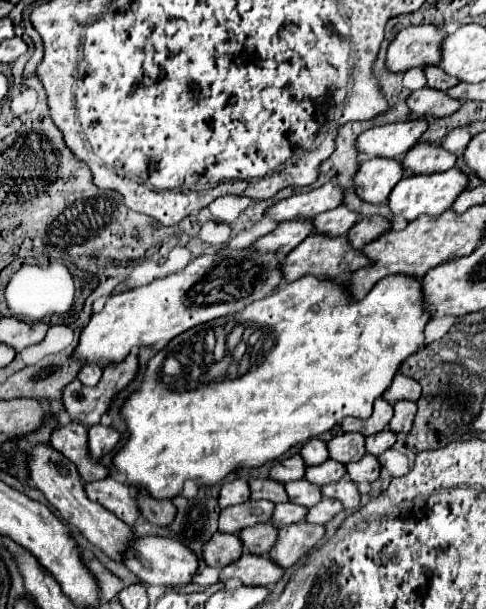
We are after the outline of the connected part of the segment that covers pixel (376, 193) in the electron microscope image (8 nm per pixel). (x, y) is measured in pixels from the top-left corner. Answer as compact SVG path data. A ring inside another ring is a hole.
M369 159L353 175L355 193L361 201L371 205L385 203L389 191L401 181L403 167L397 161L389 159Z

